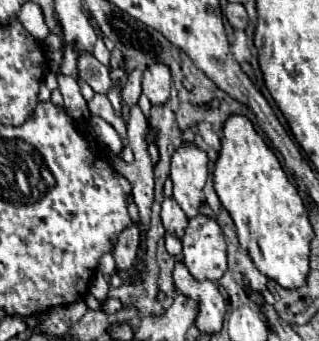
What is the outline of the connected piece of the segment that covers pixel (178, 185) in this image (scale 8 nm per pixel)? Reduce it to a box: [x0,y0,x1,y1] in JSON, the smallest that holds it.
[171,144,207,218]

